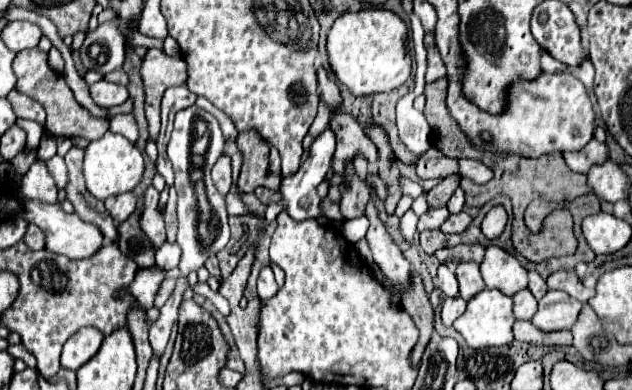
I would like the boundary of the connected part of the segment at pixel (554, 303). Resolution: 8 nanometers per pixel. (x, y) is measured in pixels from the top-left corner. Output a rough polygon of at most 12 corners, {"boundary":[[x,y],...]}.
{"boundary":[[548,291],[532,323],[542,331],[570,329],[582,303]]}

